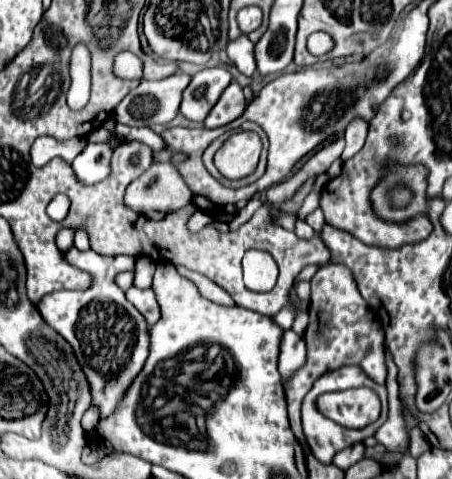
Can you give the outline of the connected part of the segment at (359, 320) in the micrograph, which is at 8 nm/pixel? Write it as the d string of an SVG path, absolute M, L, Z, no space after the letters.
M326 263L318 269L318 273L310 279L312 283L312 297L310 297L310 323L304 331L306 341L306 363L294 371L286 381L282 381L286 391L286 403L288 403L288 417L292 423L292 431L306 447L306 439L302 433L302 421L300 421L300 403L304 395L310 391L314 381L322 377L326 371L334 371L344 365L358 365L364 369L364 373L374 379L376 383L384 385L388 367L386 367L386 337L382 331L382 325L362 299L358 285L354 283L354 275L346 265L340 263Z

